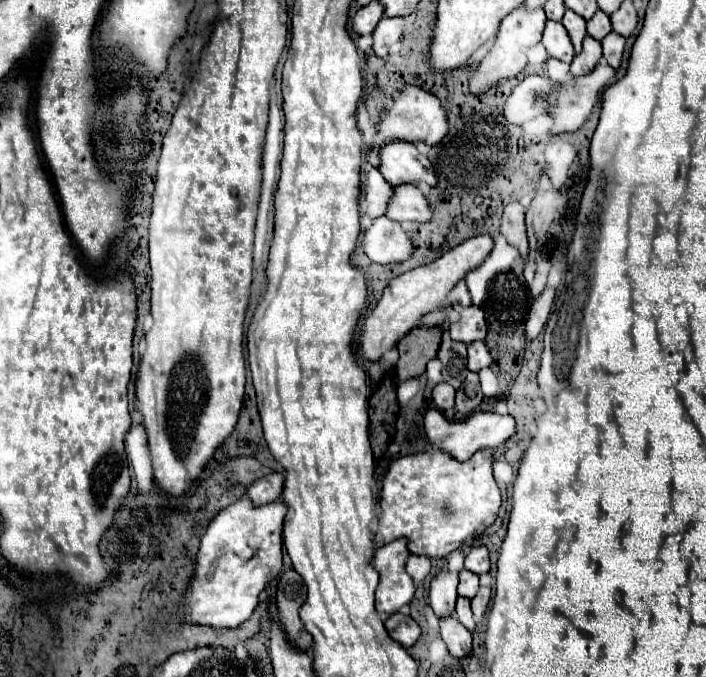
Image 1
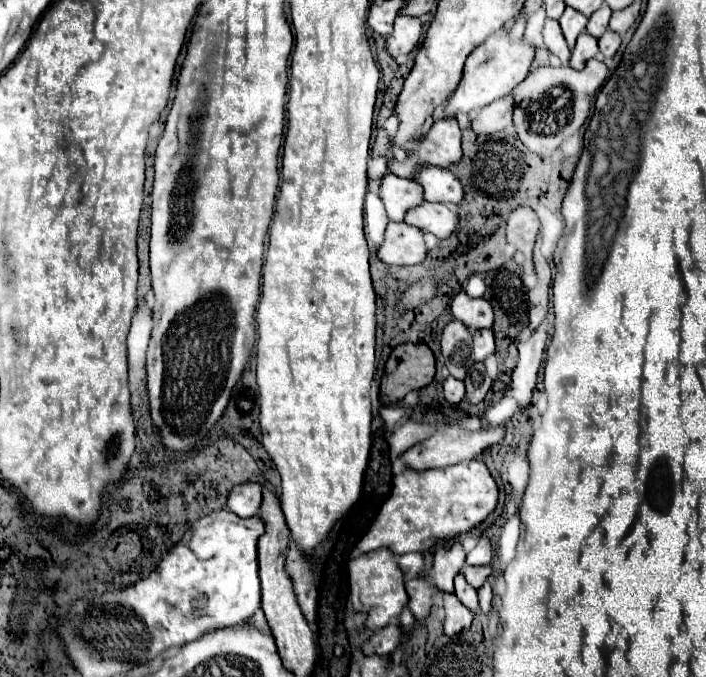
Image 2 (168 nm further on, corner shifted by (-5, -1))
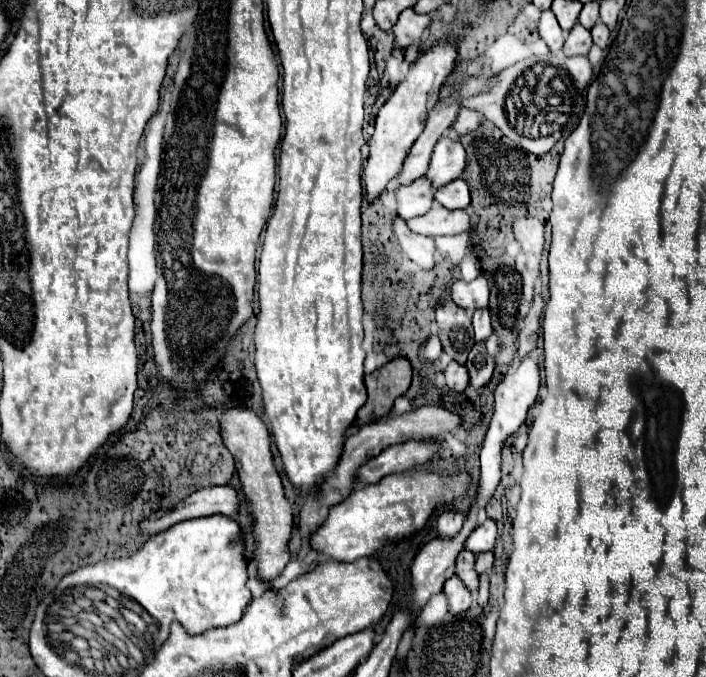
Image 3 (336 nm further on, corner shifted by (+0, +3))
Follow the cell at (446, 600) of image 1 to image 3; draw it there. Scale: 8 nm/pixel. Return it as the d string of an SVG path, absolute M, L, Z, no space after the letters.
M444 511L438 517L436 529L438 529L440 537L452 539L454 535L458 535L458 531L462 529L462 525L464 525L464 515L460 511Z

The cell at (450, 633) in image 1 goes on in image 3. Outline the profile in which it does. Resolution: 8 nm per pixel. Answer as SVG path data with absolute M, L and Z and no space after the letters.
M454 575L444 583L444 595L450 605L450 613L458 615L470 607L470 591L462 585L462 581Z

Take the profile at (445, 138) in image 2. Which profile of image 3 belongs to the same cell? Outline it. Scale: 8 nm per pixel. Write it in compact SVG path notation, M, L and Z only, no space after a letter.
M442 135L434 147L430 167L424 177L432 179L434 189L438 189L462 173L464 159L466 159L466 151L460 139L450 139L448 135Z

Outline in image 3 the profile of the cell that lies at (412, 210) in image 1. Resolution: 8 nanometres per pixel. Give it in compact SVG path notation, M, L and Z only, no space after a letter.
M434 203L432 209L426 215L410 219L406 225L414 233L430 235L430 237L436 237L436 235L460 235L460 233L468 231L470 217L462 209L450 211L450 209L442 207L440 203Z

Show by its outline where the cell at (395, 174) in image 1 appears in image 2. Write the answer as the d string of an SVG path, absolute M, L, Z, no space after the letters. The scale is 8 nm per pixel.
M439 167L419 169L417 183L421 183L425 189L425 201L457 205L465 195L459 179L449 169L447 171L441 171Z

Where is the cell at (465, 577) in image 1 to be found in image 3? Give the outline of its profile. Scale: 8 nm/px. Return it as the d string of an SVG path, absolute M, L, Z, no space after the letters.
M488 551L488 553L480 553L478 557L476 557L476 571L478 571L478 575L482 575L482 573L486 573L490 567L492 567L492 563L494 563L494 555Z

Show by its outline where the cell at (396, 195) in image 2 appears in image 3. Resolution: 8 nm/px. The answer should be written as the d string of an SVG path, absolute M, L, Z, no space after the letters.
M416 179L410 185L396 187L396 201L398 201L398 215L402 219L412 219L418 215L428 213L428 209L434 203L434 189L428 179Z

